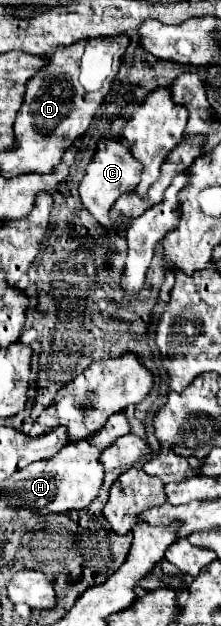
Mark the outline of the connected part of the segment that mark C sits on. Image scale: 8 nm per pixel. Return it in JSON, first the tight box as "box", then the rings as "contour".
{"box":[79,139,139,225],"contour":[[[103,139],[97,147],[97,153],[93,157],[93,161],[89,163],[85,177],[79,183],[79,195],[83,205],[89,209],[89,213],[103,225],[111,225],[111,207],[115,205],[115,201],[127,193],[133,191],[139,183],[139,163],[135,161],[135,157],[131,155],[129,147],[125,145],[125,141],[119,139]]]}

